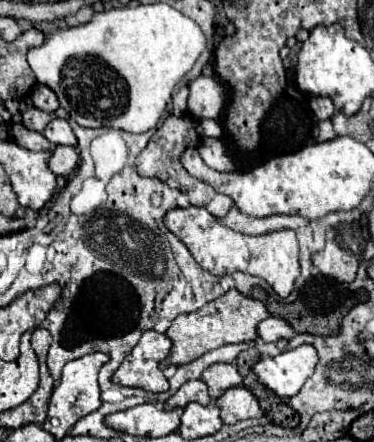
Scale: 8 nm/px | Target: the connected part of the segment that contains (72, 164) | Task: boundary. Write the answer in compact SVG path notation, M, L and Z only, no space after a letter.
M60 145L60 147L56 147L56 151L52 153L48 165L50 165L50 171L52 171L54 175L68 179L68 177L76 171L78 161L80 161L80 155L78 155L78 151L76 151L74 147Z

